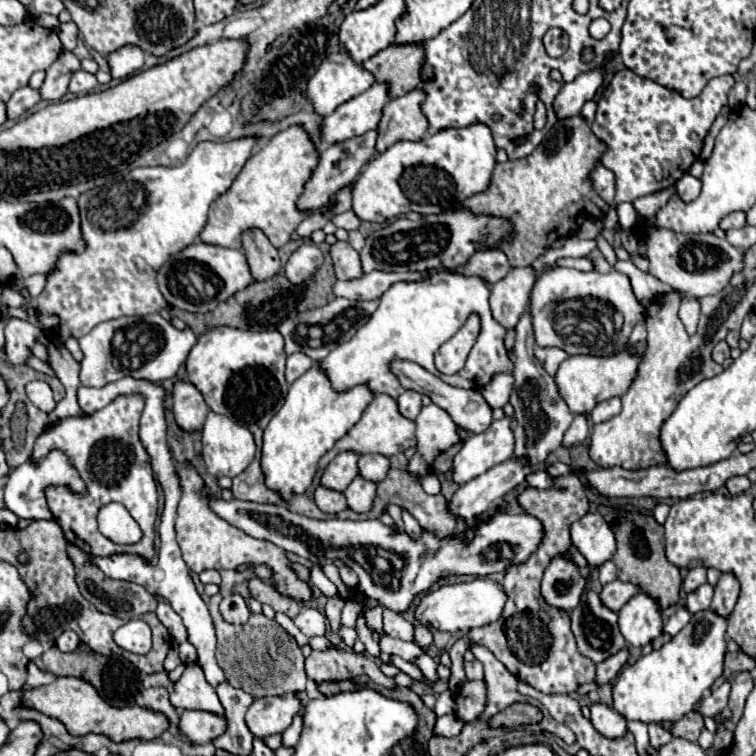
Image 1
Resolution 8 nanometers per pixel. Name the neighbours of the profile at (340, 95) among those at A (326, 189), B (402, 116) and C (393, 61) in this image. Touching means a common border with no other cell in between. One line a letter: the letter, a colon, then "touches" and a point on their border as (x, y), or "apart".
A: apart
B: apart
C: touches (368, 72)

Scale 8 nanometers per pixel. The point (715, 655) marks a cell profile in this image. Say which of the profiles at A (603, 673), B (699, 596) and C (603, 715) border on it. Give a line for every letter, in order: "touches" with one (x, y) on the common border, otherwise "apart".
A: touches (618, 673)
B: touches (700, 610)
C: touches (619, 714)

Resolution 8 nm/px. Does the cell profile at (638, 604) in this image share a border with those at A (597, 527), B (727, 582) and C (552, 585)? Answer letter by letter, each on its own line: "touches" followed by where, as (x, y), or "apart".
A: apart
B: apart
C: apart

